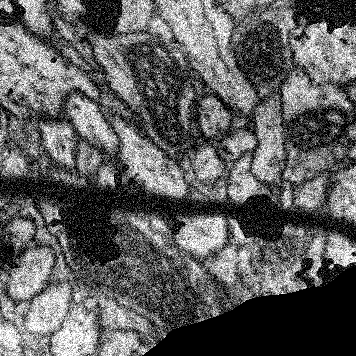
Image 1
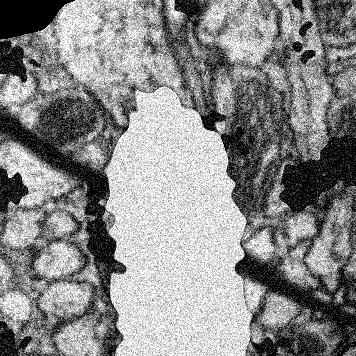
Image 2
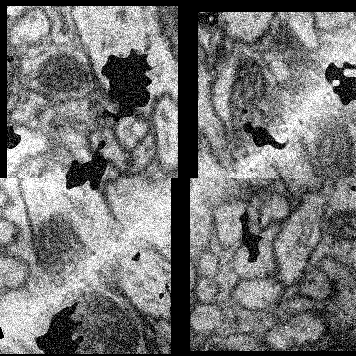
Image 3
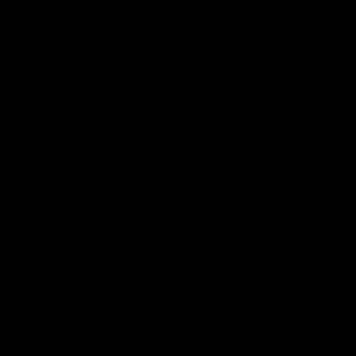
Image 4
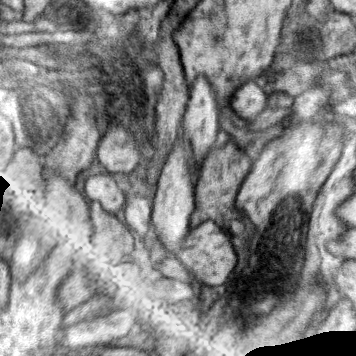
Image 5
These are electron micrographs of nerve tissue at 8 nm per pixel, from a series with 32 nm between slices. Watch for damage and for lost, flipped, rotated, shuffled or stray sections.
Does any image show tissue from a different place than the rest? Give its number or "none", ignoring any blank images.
none

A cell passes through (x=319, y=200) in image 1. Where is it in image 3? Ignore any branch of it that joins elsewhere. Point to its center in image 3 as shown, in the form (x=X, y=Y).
(x=314, y=286)

